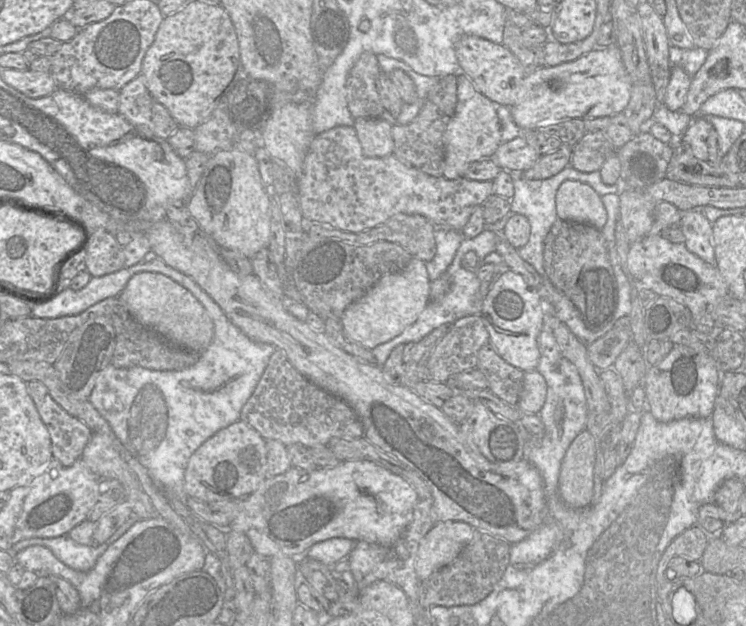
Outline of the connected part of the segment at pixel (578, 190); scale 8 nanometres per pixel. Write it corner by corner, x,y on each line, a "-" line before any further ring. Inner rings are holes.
566,180
559,186
556,210
559,219
589,224
598,230
607,222
601,196
591,186
577,180

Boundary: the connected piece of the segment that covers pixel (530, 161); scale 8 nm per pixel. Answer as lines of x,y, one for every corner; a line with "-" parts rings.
523,136
508,142
501,142
493,159
501,170
524,172
533,166
540,155
529,145

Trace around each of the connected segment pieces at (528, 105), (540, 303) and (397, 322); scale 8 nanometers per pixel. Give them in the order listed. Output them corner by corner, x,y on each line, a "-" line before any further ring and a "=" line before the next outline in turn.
617,44
595,48
574,61
544,66
527,74
511,113
514,122
524,131
533,130
543,123
558,123
572,118
612,116
623,113
630,101
632,87
=
512,270
502,273
484,298
481,316
489,342
498,355
523,372
536,370
540,352
538,336
543,325
544,299
539,292
=
412,257
403,270
382,276
362,298
347,307
340,320
352,340
372,350
414,323
428,304
429,296
430,280
425,262

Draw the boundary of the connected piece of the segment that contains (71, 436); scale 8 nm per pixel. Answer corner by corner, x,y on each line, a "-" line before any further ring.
29,381
27,391
49,432
53,458
63,466
71,466
82,456
93,432
84,422
67,413
43,383

